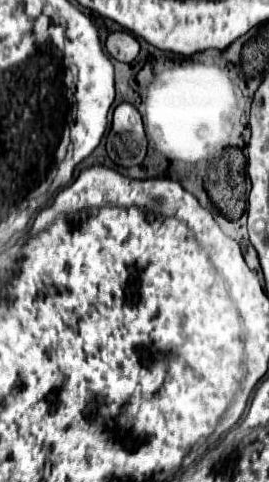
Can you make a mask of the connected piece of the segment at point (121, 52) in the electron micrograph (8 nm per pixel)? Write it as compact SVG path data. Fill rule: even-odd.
M113 32L113 34L109 34L105 46L107 46L107 52L113 58L117 58L119 62L133 62L135 56L139 54L139 42L129 32Z

